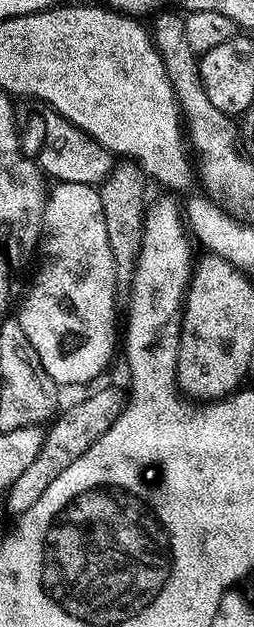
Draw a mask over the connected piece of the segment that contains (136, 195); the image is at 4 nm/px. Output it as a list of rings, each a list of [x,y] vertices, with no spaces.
[[[122,158],[113,165],[107,178],[98,188],[102,198],[103,217],[106,219],[106,234],[107,238],[110,239],[111,253],[114,254],[116,278],[122,284],[131,281],[136,256],[140,251],[146,183],[148,183],[148,177],[141,170],[140,164],[135,160]]]

